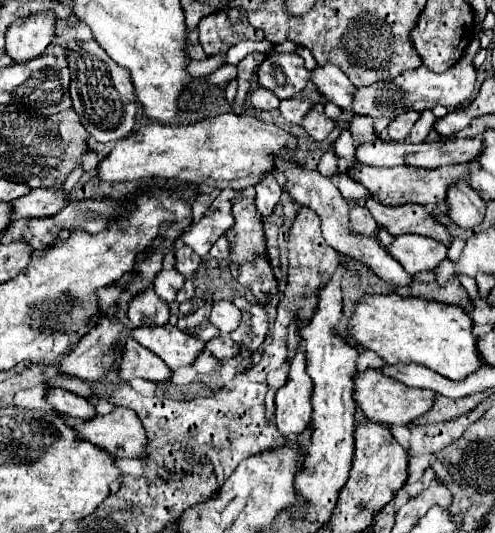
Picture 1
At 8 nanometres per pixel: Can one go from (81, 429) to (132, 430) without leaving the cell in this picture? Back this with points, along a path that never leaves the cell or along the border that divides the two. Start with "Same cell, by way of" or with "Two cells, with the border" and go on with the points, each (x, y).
Same cell, by way of (106, 428)

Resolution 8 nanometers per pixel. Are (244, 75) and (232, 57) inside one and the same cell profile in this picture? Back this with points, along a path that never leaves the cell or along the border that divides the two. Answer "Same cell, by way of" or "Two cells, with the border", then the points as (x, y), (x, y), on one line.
Two cells, with the border (237, 66), (251, 52), (258, 50), (266, 52), (273, 49)

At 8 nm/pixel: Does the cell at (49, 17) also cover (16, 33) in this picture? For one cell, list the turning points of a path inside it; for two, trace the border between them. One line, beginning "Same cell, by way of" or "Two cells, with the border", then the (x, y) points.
Same cell, by way of (48, 20)

